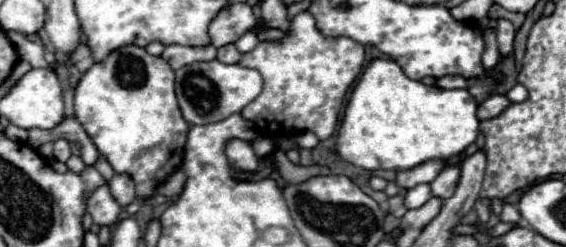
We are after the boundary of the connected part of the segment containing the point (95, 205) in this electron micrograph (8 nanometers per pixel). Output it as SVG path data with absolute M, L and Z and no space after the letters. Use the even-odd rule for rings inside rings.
M104 183L100 185L90 197L88 197L88 211L98 225L114 225L120 217L122 207L118 201L112 197L110 187Z

